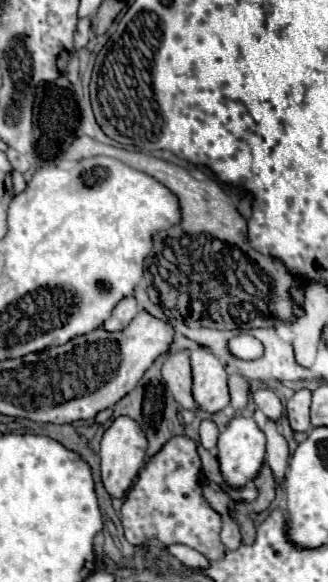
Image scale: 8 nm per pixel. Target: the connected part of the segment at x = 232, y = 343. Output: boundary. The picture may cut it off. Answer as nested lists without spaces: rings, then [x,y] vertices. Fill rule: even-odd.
[[[237,334],[227,342],[231,354],[241,360],[255,360],[263,356],[263,346],[251,334]]]

